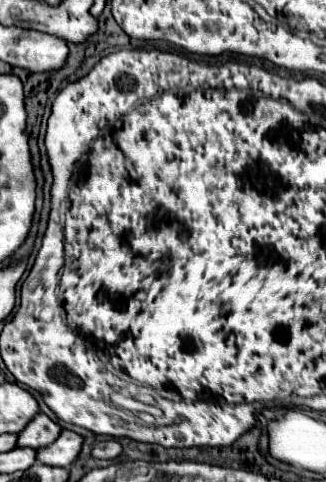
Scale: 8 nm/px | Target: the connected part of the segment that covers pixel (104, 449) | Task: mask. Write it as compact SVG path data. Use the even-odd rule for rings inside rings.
M117 441L95 443L91 449L91 457L95 459L115 459L119 453L121 453L121 445Z

